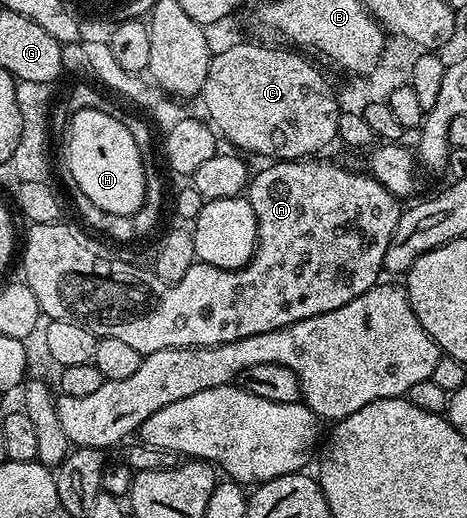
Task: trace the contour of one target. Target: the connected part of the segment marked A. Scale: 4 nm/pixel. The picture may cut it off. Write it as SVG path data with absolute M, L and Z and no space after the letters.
M324 158L272 161L251 176L246 197L258 221L256 252L246 266L236 271L197 261L182 281L170 284L159 279L155 270L147 271L108 255L107 249L99 247L83 226L61 221L50 225L33 223L27 228L23 282L34 293L37 308L43 314L45 311L49 320L69 319L89 327L97 336L119 337L138 349L141 356L171 347L222 345L342 309L342 305L354 301L354 297L362 297L362 293L381 282L386 249L396 232L402 203L379 179L367 173L359 175Z

